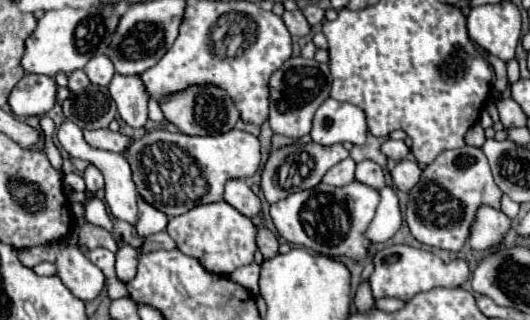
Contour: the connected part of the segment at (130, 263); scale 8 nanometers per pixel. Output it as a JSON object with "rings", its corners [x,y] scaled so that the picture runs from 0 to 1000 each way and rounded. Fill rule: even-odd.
{"rings":[[[228,738],[217,744],[221,750],[221,788],[217,788],[217,856],[221,875],[240,888],[243,875],[251,875],[251,863],[258,856],[258,813],[266,781],[243,769],[232,756]]]}

